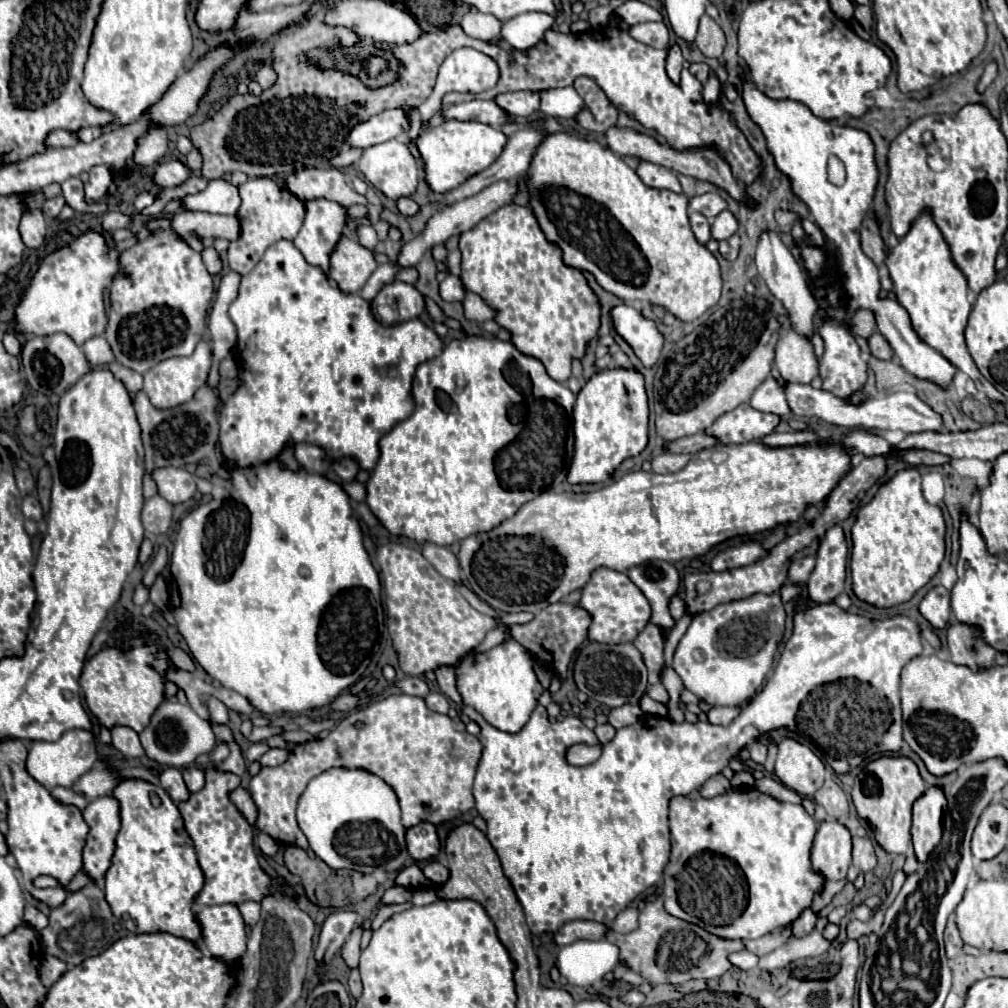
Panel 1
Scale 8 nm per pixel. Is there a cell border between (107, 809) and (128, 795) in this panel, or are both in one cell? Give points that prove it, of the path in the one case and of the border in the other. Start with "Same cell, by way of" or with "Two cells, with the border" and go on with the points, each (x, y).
Two cells, with the border (102, 884), (105, 873), (107, 873), (107, 869), (111, 866), (116, 849), (116, 838), (121, 828), (119, 800), (112, 794)

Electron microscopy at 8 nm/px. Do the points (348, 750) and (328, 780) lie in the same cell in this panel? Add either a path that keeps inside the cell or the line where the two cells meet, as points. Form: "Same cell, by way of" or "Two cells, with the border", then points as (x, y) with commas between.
Two cells, with the border (297, 805), (309, 781), (313, 777), (321, 775), (323, 771), (328, 771), (332, 768), (364, 769), (378, 777)

